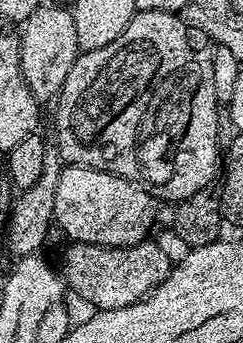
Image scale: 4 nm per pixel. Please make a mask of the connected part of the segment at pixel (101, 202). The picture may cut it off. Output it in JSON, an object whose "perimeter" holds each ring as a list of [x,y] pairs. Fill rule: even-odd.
{"perimeter":[[[64,165],[57,182],[54,225],[68,234],[71,242],[98,246],[132,246],[144,241],[155,218],[156,199],[139,186],[108,170]]]}

